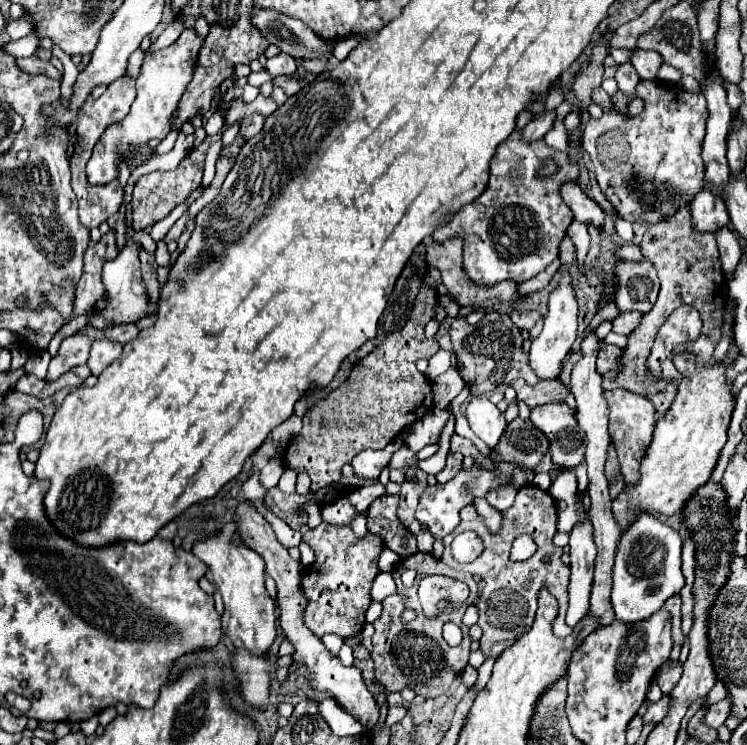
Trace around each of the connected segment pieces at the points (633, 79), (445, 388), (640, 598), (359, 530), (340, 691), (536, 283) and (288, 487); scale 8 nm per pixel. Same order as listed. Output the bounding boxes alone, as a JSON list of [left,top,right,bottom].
[[615,62,639,96],[433,366,463,408],[611,512,685,624],[351,513,367,539],[237,504,379,728],[519,258,559,296],[279,470,297,494]]

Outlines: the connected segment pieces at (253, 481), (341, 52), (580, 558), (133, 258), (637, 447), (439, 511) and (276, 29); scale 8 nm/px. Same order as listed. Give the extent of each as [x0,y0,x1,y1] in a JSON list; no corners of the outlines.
[[243,464,265,500],[333,37,359,61],[567,522,595,628],[89,238,153,332],[605,390,657,486],[415,462,533,538],[249,8,329,58]]

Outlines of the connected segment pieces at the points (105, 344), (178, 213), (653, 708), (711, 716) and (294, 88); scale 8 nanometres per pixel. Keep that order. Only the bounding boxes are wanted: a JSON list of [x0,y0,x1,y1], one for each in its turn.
[[87,340,123,376],[150,204,187,242],[643,696,669,724],[705,698,731,728],[273,75,301,97]]

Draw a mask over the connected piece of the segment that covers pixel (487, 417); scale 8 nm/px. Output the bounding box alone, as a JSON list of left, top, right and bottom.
[465,396,507,448]

